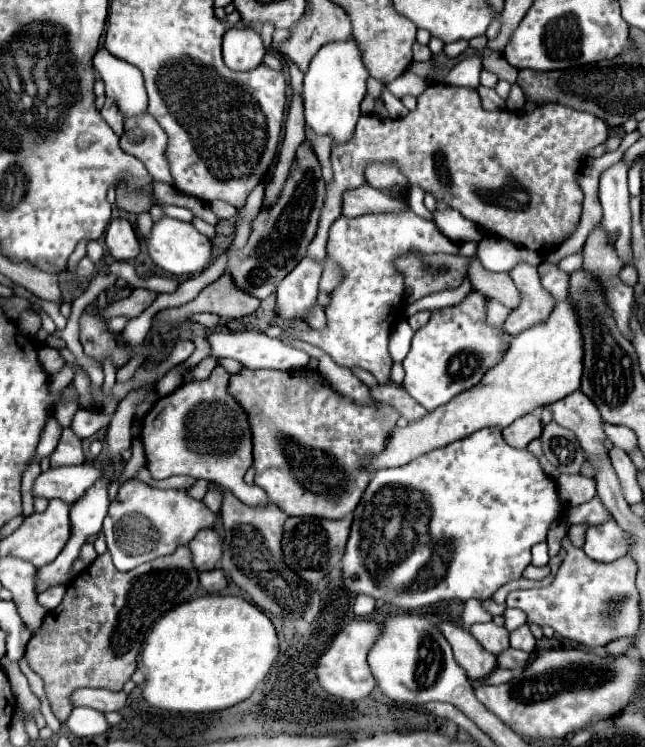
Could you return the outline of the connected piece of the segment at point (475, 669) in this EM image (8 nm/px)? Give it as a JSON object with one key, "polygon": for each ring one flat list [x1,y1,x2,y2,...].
{"polygon":[[453,621,439,623,439,629,445,635,445,639,451,643,455,661,465,669,465,673,471,681,475,681,475,683,483,681,495,671,497,659,491,653,485,653,485,649,477,643,477,639,471,637,469,631,461,629]]}

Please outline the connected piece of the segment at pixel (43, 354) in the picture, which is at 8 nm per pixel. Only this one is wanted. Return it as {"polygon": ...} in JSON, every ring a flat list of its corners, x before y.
{"polygon":[[41,347,39,349,39,363,49,375,57,375,65,367,65,359,57,349,51,347]]}

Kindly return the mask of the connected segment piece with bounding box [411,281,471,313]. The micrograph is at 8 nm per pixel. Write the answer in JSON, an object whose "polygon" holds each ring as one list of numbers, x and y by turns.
{"polygon":[[463,281,463,283,461,283,459,287,455,287,455,289,443,289,443,291,437,291,437,293,433,293,433,295,427,295,427,297,415,301,415,303,411,305,411,311,413,311,413,313,423,311,423,309,433,311,433,309,441,309,441,307,455,305,455,303,459,303,469,291,471,291,471,285,465,285,465,281]]}

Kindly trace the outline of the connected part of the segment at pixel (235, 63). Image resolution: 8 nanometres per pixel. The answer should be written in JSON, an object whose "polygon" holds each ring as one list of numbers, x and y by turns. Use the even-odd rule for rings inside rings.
{"polygon":[[247,27,247,29,229,29,223,35,223,59,225,65,233,71,251,71,261,65,265,47,261,35]]}

